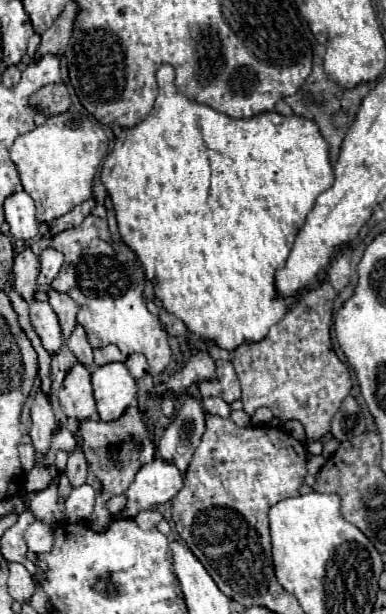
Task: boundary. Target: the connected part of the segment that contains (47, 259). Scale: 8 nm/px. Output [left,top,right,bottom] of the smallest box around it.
[39,247,63,289]

